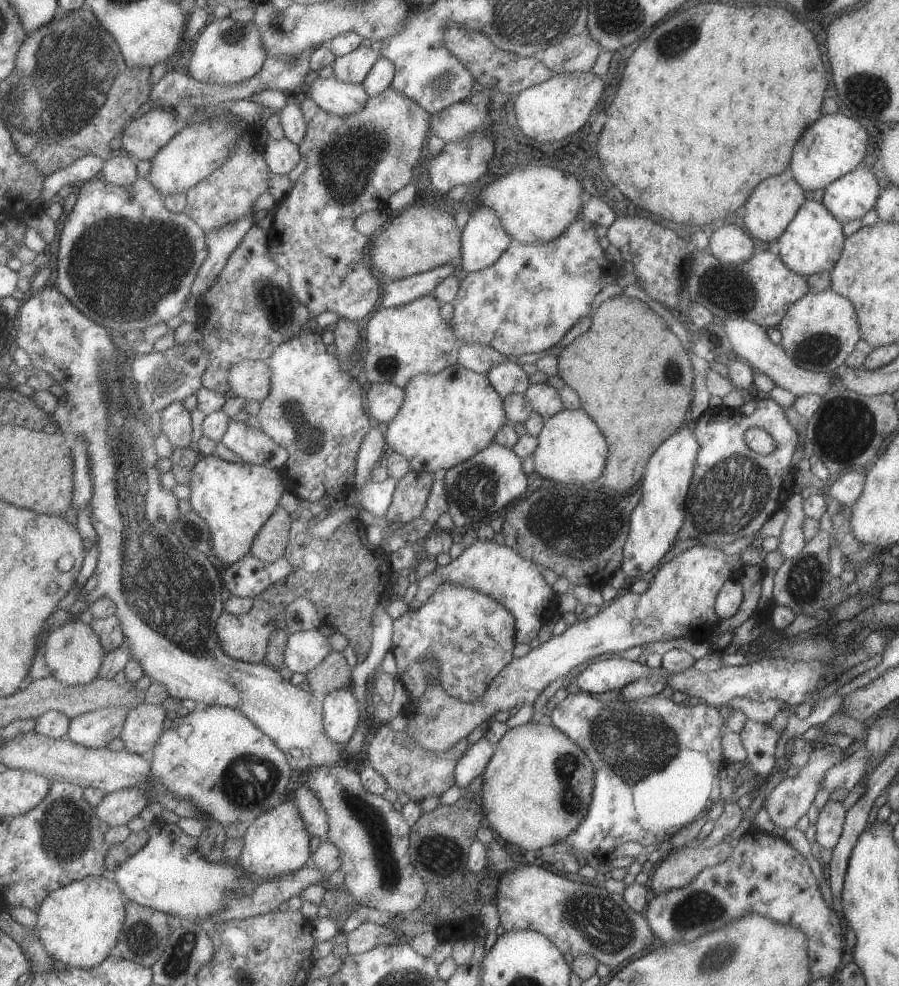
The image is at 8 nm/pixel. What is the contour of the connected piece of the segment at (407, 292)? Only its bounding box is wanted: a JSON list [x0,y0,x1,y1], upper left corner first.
[381,263,455,306]

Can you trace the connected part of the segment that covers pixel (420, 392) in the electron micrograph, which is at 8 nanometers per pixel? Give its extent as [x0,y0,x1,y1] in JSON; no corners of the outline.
[383,363,509,473]

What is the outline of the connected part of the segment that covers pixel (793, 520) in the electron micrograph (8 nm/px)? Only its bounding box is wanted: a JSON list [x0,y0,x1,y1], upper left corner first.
[778,493,806,559]

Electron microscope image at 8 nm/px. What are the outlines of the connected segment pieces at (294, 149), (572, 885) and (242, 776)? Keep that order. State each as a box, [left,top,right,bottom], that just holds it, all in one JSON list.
[[262,137,301,174],[495,864,658,969],[148,705,295,826]]

